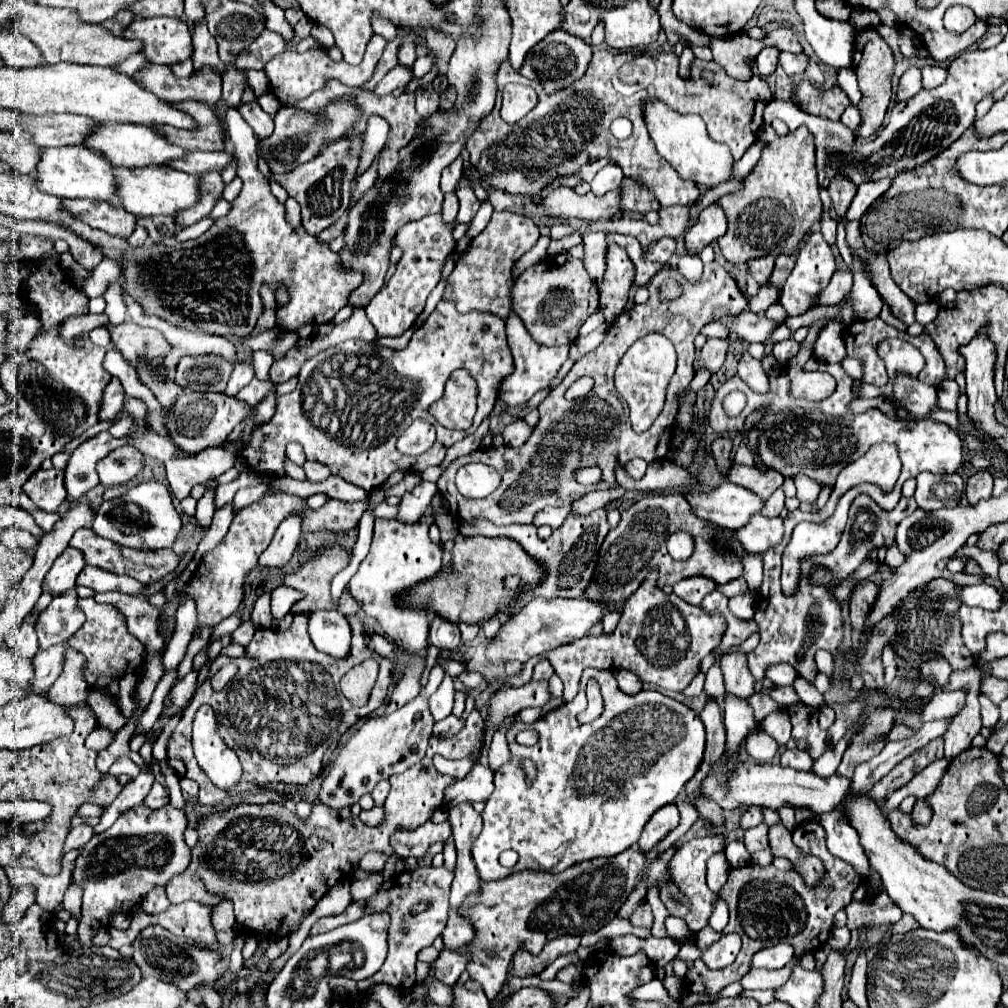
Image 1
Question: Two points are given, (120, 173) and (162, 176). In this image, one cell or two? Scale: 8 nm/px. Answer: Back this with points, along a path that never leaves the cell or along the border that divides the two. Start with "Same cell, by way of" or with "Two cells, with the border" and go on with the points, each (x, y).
Same cell, by way of (127, 179)

